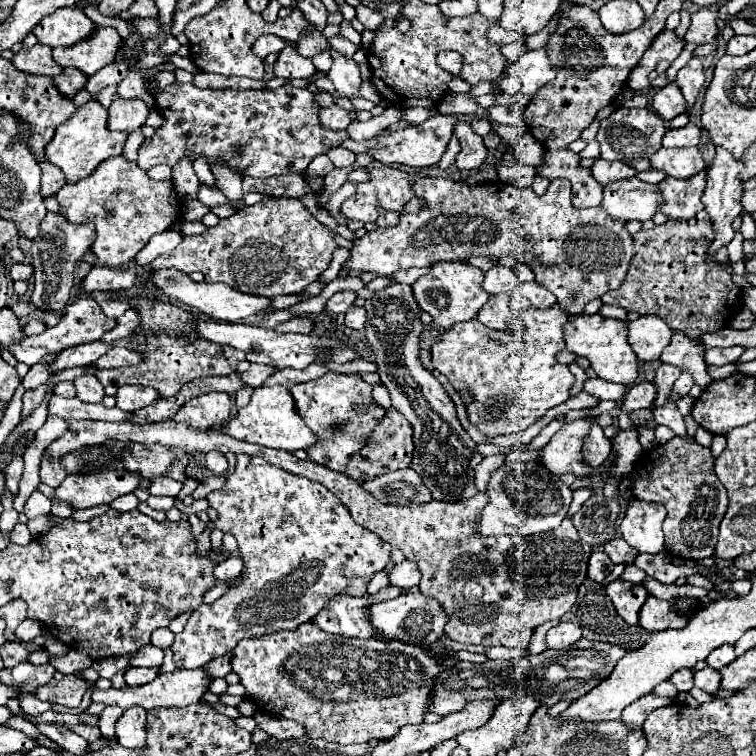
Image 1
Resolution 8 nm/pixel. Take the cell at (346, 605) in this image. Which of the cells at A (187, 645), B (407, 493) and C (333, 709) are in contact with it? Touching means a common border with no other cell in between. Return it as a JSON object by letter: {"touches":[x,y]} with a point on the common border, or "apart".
{"A":{"touches":[334,596]},"B":"apart","C":{"touches":[340,635]}}

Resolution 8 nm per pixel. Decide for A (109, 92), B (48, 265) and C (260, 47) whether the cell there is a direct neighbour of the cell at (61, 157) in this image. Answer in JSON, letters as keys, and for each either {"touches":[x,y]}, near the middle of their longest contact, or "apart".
{"A":{"touches":[101,104]},"B":"apart","C":"apart"}

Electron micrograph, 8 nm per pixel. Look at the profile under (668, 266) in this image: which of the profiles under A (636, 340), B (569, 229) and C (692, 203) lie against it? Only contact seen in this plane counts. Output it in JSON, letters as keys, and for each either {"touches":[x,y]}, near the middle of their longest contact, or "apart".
{"A":{"touches":[662,318]},"B":{"touches":[627,270]},"C":{"touches":[688,217]}}

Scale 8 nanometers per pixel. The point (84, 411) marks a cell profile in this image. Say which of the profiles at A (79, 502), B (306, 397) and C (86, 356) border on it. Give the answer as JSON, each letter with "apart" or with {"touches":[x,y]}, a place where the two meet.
{"A":"apart","B":"apart","C":"apart"}

